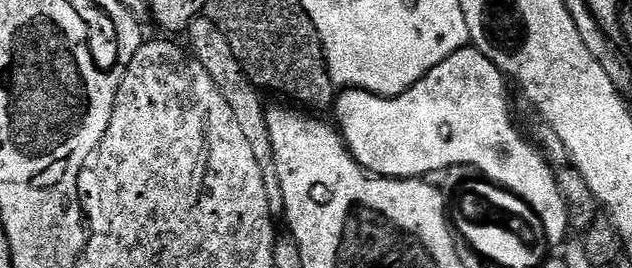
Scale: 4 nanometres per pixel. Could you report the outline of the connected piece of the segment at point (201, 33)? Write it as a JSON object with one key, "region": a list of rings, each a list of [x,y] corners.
{"region":[[[205,16],[195,18],[188,31],[190,37],[189,53],[194,55],[200,64],[212,76],[212,84],[224,96],[228,108],[232,108],[232,116],[236,116],[236,125],[244,132],[244,137],[248,139],[248,144],[252,147],[252,153],[256,156],[256,164],[260,164],[260,172],[264,176],[264,192],[268,196],[271,215],[278,216],[284,211],[284,196],[280,192],[280,180],[276,176],[276,160],[272,152],[272,140],[268,136],[268,120],[266,119],[267,103],[262,103],[263,95],[257,86],[248,80],[240,60],[236,60],[236,52],[232,52],[232,44],[228,44],[228,36],[212,24],[212,20]]]}

